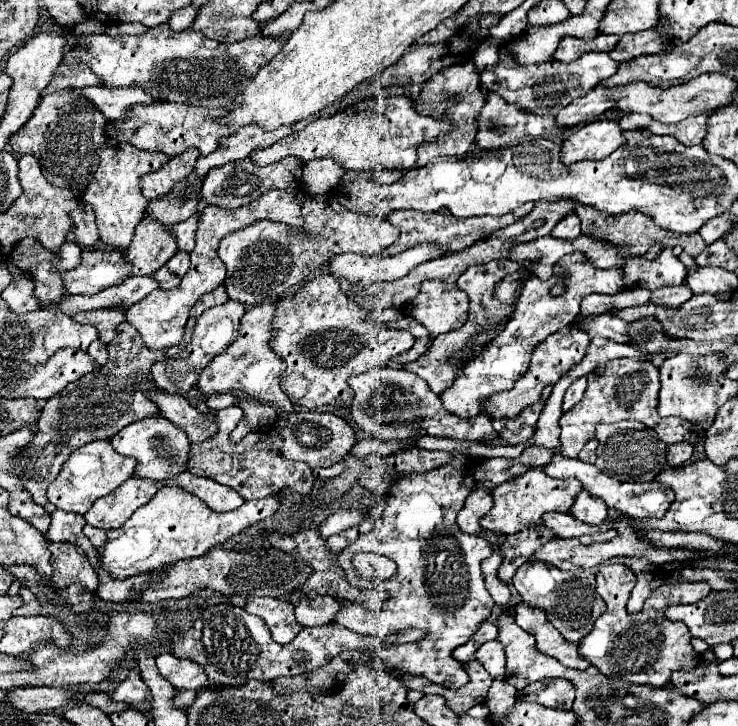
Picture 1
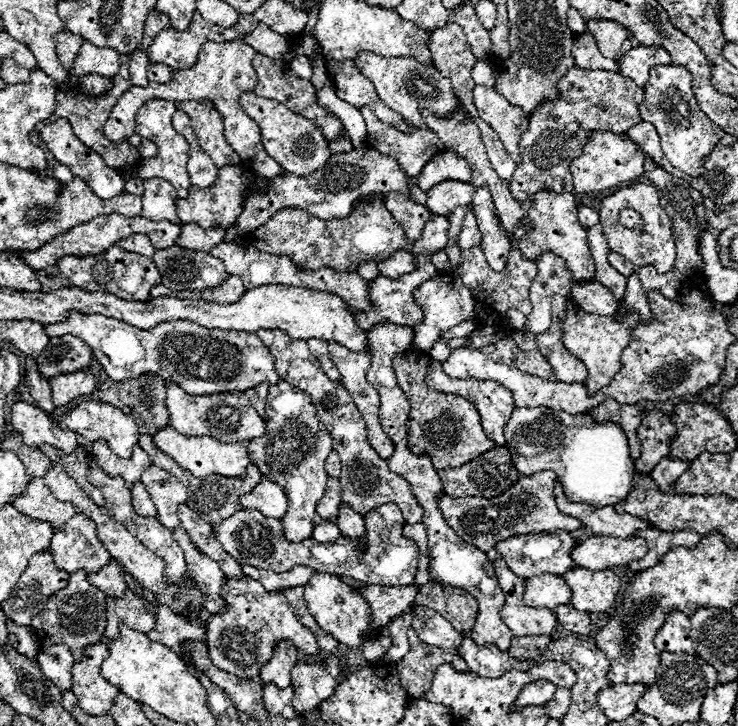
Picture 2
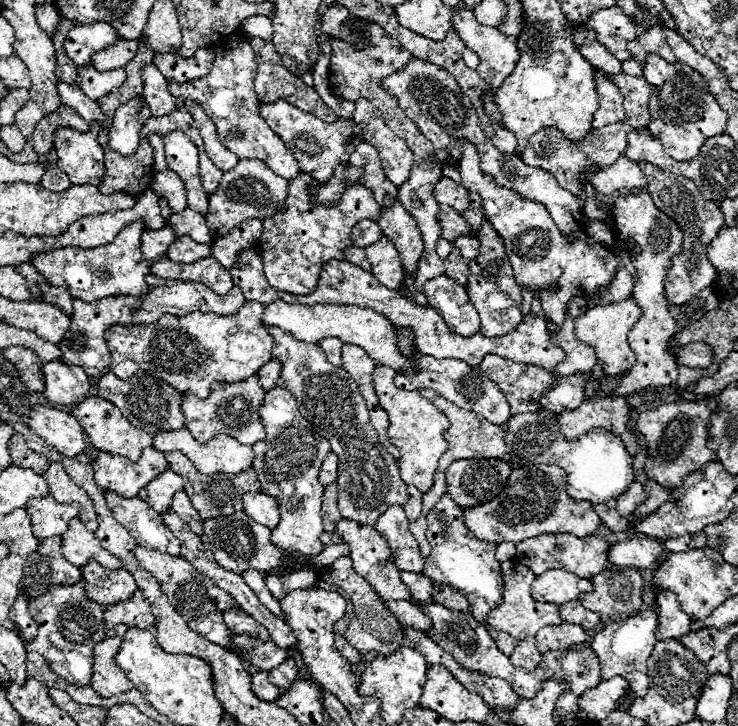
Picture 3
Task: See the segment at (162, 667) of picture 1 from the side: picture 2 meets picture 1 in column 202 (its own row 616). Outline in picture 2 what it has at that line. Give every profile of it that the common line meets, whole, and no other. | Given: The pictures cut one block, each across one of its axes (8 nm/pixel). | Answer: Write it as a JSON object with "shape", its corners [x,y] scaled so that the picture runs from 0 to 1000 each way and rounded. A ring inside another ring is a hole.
{"shape":[[[911,843],[889,873],[886,890],[894,898],[921,898],[943,904],[940,884],[935,882],[935,851],[924,843]]]}

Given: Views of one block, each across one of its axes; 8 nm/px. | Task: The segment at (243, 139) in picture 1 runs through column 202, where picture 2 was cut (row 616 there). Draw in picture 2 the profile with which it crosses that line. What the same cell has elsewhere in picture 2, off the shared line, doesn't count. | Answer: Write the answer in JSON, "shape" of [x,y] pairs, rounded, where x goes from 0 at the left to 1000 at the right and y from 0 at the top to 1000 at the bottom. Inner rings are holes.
{"shape":[[[214,835],[211,862],[203,871],[198,871],[198,876],[233,893],[233,895],[241,895],[244,884],[252,879],[255,882],[276,882],[279,865],[276,865],[274,854],[255,860],[249,851],[238,848],[233,840],[228,840],[228,835]]]}

